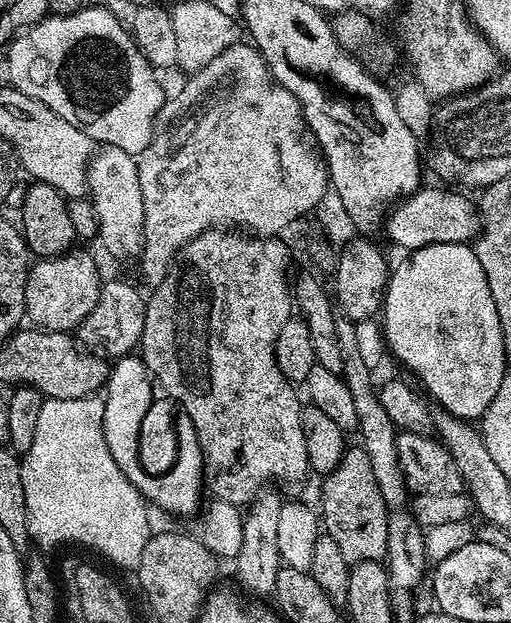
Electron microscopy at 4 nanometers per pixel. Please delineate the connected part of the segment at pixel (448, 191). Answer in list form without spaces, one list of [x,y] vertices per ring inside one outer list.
[[[424,185],[408,198],[394,203],[386,215],[387,238],[399,246],[404,246],[404,251],[420,250],[433,244],[457,244],[458,242],[467,244],[478,235],[481,229],[481,223],[479,223],[481,218],[477,213],[476,203],[472,199],[470,202],[463,195],[466,193],[455,188],[434,185]]]

